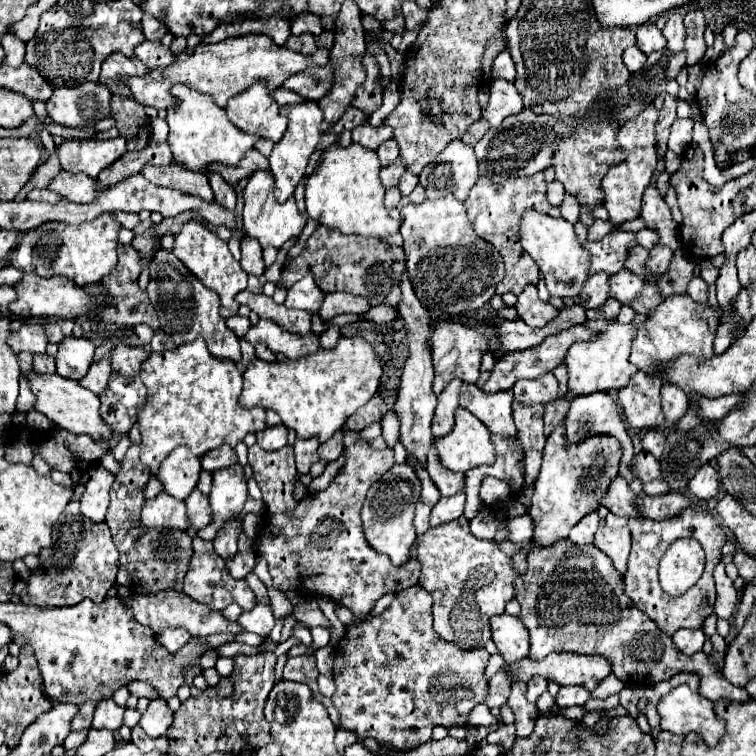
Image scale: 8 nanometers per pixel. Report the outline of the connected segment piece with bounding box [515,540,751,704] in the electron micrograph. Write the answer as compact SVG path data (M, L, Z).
M559 540L549 548L543 548L535 542L527 546L527 574L515 580L515 598L521 604L521 622L529 632L529 658L541 660L551 652L577 652L577 654L599 654L613 664L613 674L623 684L639 684L639 686L653 686L661 680L669 680L679 672L695 672L701 676L699 692L711 700L713 704L719 700L727 702L747 702L751 696L725 680L725 676L709 662L709 656L697 652L693 656L685 656L673 644L671 636L663 634L643 612L635 608L635 604L623 592L623 578L607 560L607 556L595 548L593 544L577 546L571 540Z

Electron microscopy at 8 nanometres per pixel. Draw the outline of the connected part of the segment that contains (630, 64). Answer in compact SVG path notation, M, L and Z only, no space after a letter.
M631 46L631 48L627 48L627 50L625 50L623 60L625 60L625 66L629 68L629 72L637 72L637 70L641 70L641 68L643 68L643 64L645 64L647 56L645 56L637 46Z

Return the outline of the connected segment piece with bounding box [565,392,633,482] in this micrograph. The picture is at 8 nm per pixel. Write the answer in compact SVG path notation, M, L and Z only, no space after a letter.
M595 392L595 394L587 394L587 396L579 396L575 400L571 400L571 408L569 408L569 414L565 418L565 436L567 436L567 442L569 444L579 444L579 440L585 440L585 436L599 436L599 434L607 434L607 436L615 436L621 446L623 446L623 458L621 458L621 476L631 482L633 476L631 476L631 470L629 470L629 460L633 458L633 444L631 444L631 438L625 430L625 424L619 416L619 410L617 410L617 402L611 394L607 392Z

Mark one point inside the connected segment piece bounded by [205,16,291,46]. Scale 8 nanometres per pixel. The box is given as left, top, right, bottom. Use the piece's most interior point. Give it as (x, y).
(277, 29)

